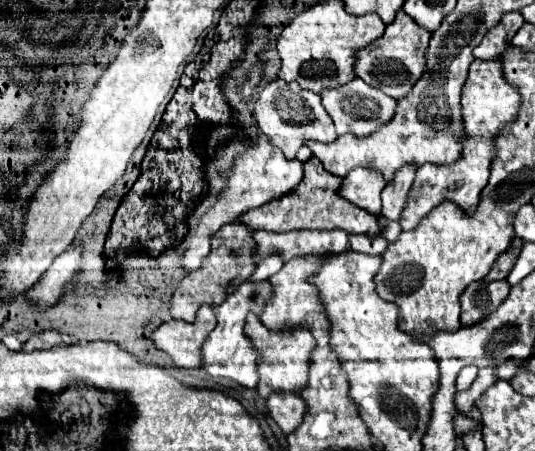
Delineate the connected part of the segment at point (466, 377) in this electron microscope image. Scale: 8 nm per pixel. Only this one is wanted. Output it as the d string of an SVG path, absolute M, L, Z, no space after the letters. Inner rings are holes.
M476 366L462 368L460 374L458 374L458 378L456 378L456 388L458 390L466 390L476 380L476 374L478 374L478 368Z

